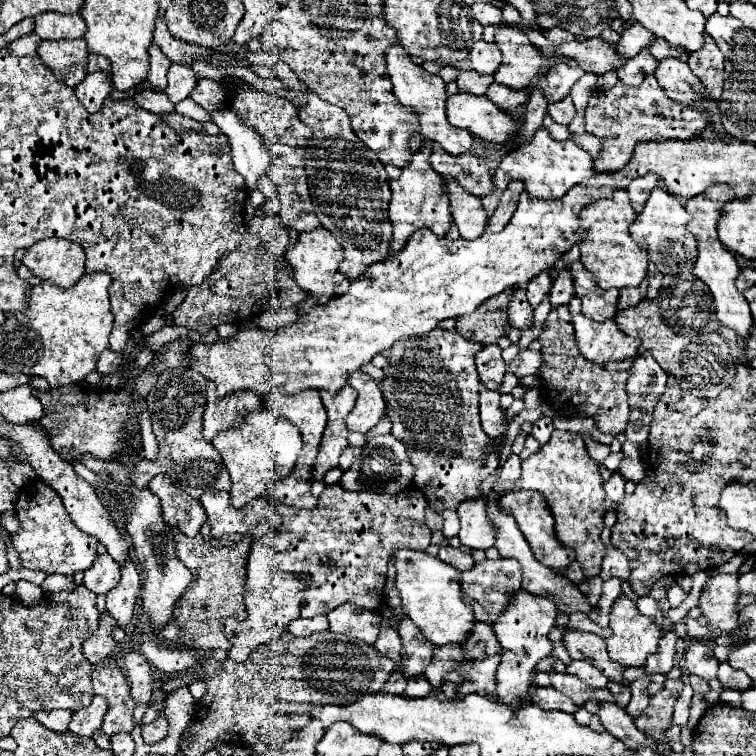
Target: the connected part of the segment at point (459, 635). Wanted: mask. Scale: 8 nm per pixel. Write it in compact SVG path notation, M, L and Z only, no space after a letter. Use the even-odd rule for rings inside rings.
M416 549L394 551L394 567L396 567L396 589L400 591L404 615L408 615L412 623L424 633L424 637L434 645L446 643L462 645L468 633L472 631L474 615L472 609L462 601L460 571L440 561L436 555L428 555L426 551Z

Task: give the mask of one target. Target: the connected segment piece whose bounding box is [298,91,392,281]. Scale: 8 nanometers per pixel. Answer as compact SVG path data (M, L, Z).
M306 91L306 95L308 103L298 113L314 131L314 137L306 143L310 149L304 163L314 213L318 215L322 227L326 227L346 251L340 273L344 273L346 279L356 281L370 265L388 259L388 247L392 245L392 223L388 219L388 207L382 207L390 203L388 175L384 165L376 161L376 153L372 153L354 135L350 117L344 109L320 99L318 93Z

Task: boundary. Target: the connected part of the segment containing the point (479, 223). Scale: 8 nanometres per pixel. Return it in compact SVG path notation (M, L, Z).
M448 179L448 195L452 201L452 217L464 239L480 237L488 227L488 213L482 207L482 199L468 193L454 179Z

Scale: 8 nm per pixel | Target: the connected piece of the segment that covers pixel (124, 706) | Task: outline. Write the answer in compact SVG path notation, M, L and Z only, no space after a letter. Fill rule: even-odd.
M112 663L94 669L92 685L94 685L94 695L100 695L108 701L108 713L104 715L102 731L106 735L132 731L136 725L132 717L136 701L132 699L132 693L122 669Z

